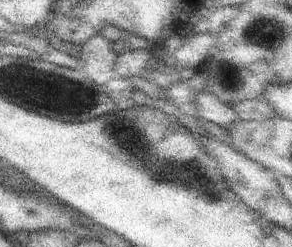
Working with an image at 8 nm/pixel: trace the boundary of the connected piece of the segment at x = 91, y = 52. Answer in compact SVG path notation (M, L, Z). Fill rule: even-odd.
M99 35L92 37L81 49L82 68L86 75L98 85L105 86L110 79L116 77L114 69L120 53L113 48L114 41Z

